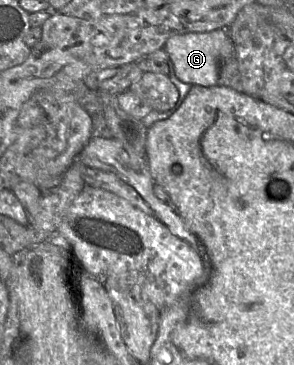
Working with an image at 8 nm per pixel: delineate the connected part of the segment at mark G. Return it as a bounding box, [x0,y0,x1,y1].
[164,29,236,87]

